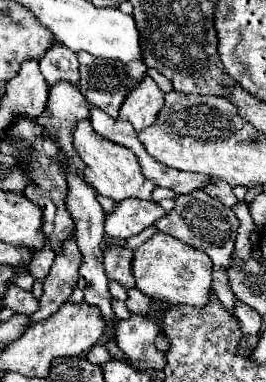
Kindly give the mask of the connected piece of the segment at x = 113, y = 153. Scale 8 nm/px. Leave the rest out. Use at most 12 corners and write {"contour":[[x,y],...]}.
{"contour":[[79,120],[77,174],[101,196],[151,200],[131,150]]}

